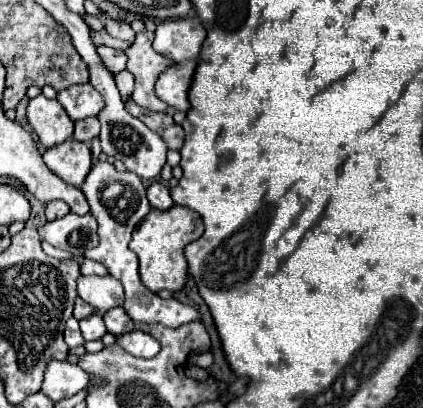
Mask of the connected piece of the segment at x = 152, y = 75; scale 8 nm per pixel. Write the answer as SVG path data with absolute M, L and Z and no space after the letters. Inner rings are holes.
M143 30L135 36L131 46L125 50L127 54L127 70L135 76L135 90L133 90L133 102L157 110L157 112L169 112L169 106L157 98L155 94L155 82L161 72L165 72L169 66L175 62L157 54L151 46L153 42L153 32Z

